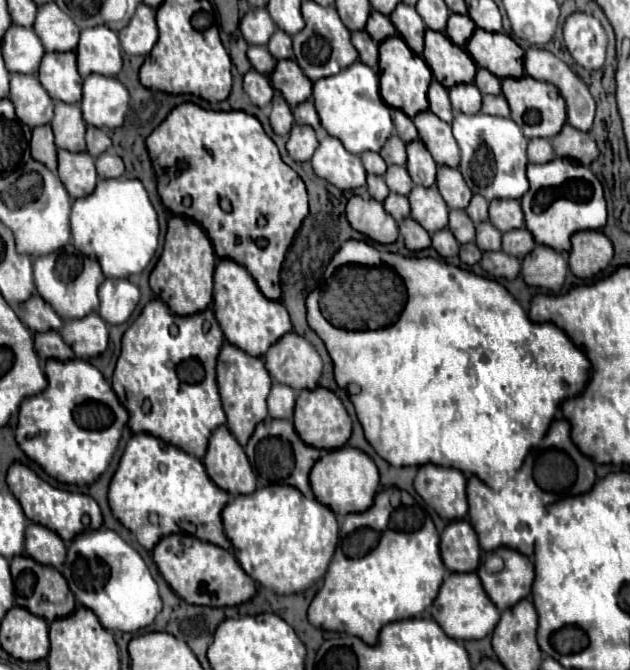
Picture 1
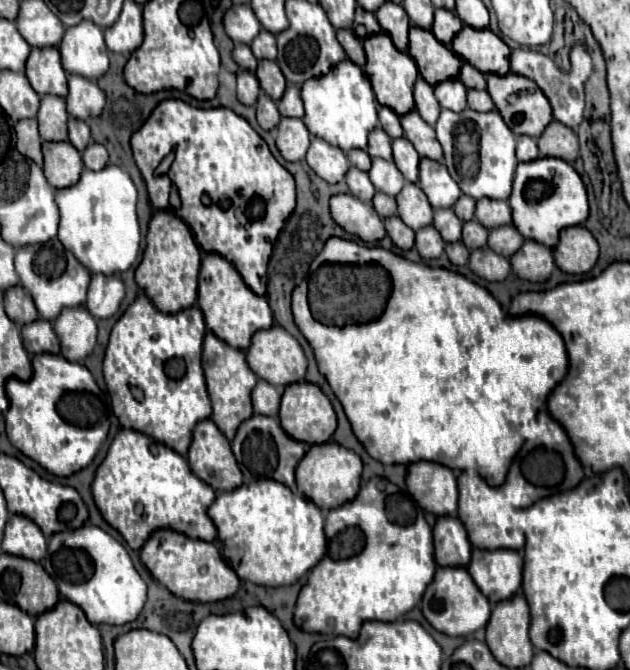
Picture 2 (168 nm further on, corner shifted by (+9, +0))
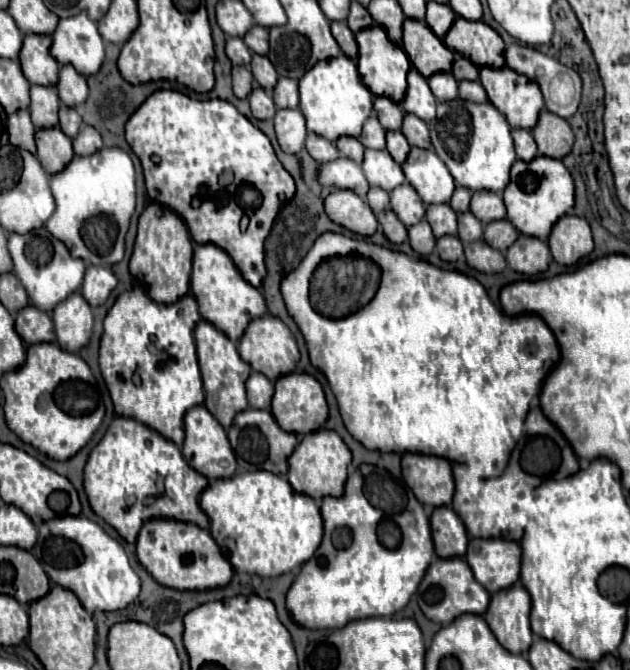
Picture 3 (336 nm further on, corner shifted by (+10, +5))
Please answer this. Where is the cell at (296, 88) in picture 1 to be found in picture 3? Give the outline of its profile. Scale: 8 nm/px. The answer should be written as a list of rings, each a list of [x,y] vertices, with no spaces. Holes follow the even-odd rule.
[[[253,55],[251,67],[253,67],[253,77],[257,79],[257,83],[259,83],[267,93],[271,93],[271,91],[275,89],[275,85],[277,85],[279,75],[277,75],[275,67],[269,63],[269,59],[263,57],[263,55]]]

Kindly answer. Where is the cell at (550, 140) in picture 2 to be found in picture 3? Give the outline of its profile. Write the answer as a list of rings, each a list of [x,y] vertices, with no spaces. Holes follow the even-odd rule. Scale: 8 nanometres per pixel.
[[[543,109],[533,129],[533,137],[539,147],[539,155],[563,159],[573,147],[573,131],[565,119]]]

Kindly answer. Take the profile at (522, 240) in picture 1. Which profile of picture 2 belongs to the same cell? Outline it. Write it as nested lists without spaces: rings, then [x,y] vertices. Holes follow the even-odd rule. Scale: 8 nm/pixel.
[[[500,226],[490,230],[488,246],[500,256],[510,258],[524,244],[524,236],[514,226]]]

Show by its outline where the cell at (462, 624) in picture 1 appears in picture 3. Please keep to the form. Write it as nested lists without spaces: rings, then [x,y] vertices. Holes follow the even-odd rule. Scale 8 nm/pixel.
[[[435,559],[419,585],[417,603],[427,619],[445,625],[453,623],[453,619],[463,613],[483,615],[489,607],[489,593],[473,579],[473,571],[465,559]]]

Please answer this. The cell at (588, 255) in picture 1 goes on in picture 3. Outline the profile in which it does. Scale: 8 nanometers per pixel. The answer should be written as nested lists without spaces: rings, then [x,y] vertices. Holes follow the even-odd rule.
[[[565,215],[555,223],[547,243],[557,263],[575,265],[581,257],[593,251],[591,227],[577,215]]]

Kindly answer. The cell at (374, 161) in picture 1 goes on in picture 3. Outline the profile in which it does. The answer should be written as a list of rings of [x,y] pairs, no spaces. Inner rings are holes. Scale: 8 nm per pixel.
[[[341,137],[337,141],[337,149],[339,149],[339,153],[343,157],[353,159],[355,163],[363,163],[363,151],[365,151],[365,147],[359,143],[359,139],[355,139],[355,137]]]

